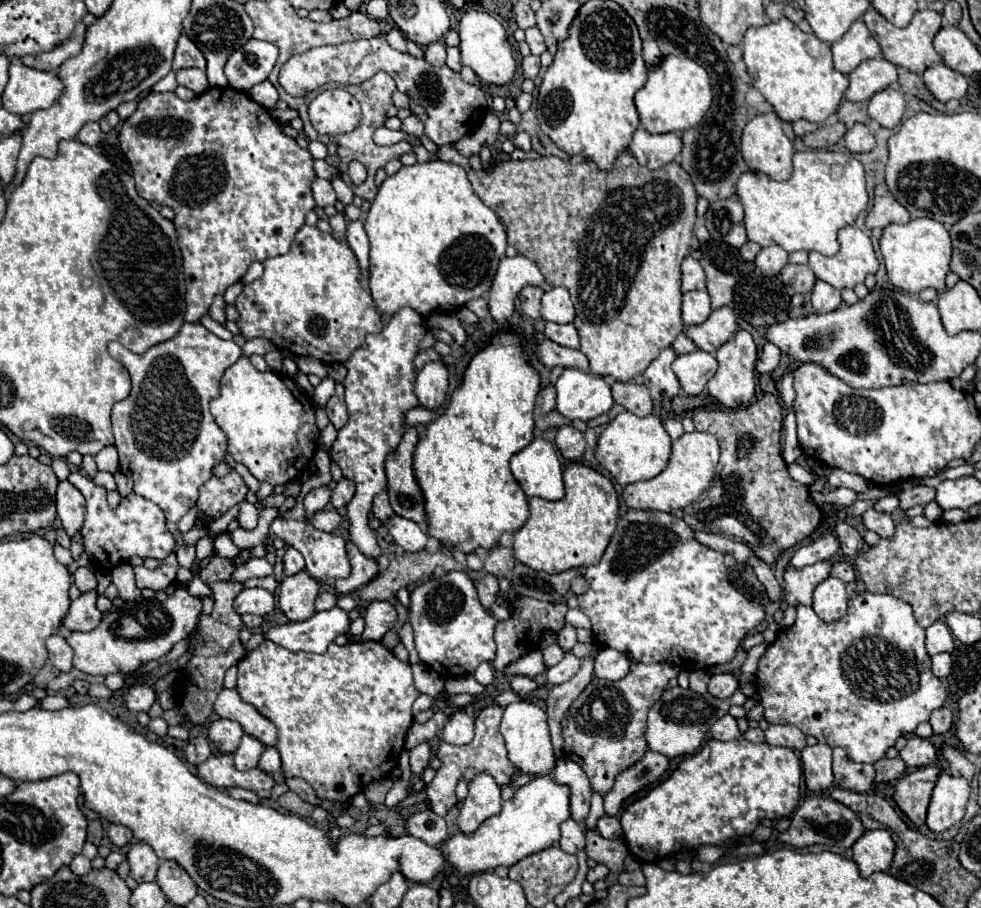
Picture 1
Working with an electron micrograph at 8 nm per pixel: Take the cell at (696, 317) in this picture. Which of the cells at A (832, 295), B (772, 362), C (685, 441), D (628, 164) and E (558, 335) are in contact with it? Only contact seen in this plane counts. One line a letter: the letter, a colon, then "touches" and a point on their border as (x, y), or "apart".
A: apart
B: apart
C: apart
D: touches (680, 311)
E: apart

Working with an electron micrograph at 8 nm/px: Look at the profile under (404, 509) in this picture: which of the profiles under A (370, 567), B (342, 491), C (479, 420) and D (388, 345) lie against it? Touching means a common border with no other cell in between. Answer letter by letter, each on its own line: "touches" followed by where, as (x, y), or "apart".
A: apart
B: apart
C: touches (419, 483)
D: touches (387, 455)

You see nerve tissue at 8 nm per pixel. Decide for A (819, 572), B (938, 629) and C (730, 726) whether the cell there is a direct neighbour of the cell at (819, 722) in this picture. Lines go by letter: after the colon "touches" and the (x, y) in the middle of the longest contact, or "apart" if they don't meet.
A: touches (803, 604)
B: touches (924, 644)
C: apart

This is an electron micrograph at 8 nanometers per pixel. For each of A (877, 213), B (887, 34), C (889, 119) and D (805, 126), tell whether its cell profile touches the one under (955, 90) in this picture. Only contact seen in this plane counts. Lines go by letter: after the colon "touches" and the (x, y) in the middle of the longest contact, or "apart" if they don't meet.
A: apart
B: touches (930, 66)
C: apart
D: apart

